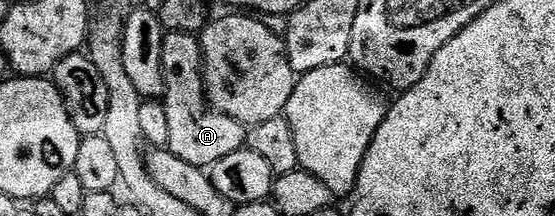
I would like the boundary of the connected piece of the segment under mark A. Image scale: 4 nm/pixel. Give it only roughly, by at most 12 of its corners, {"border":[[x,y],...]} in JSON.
{"border":[[201,40],[163,41],[171,141],[202,169],[247,143],[245,124],[205,96]]}

